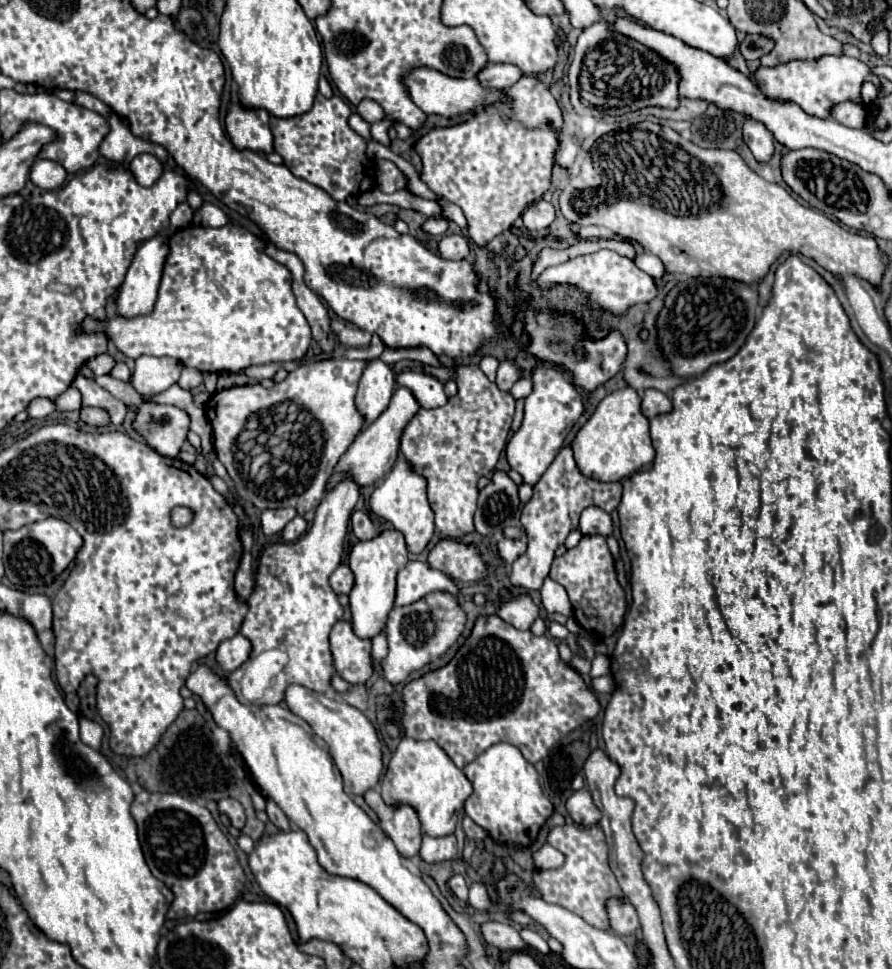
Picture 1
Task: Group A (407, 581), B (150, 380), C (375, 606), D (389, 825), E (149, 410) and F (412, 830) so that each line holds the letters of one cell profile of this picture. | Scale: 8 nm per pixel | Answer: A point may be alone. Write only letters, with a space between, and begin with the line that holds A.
A
B
C
D F
E

